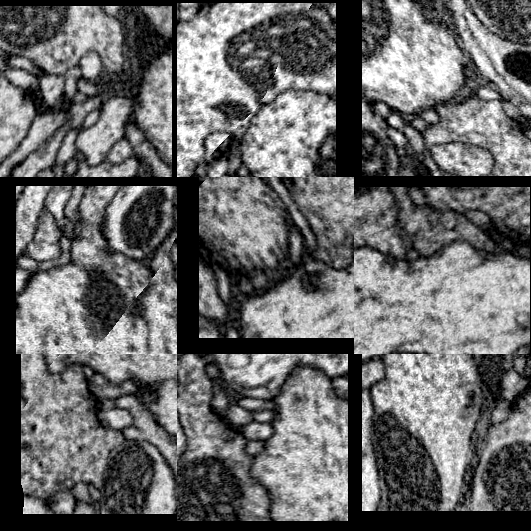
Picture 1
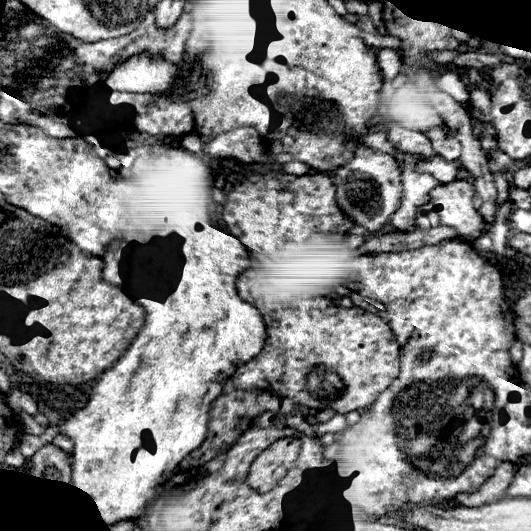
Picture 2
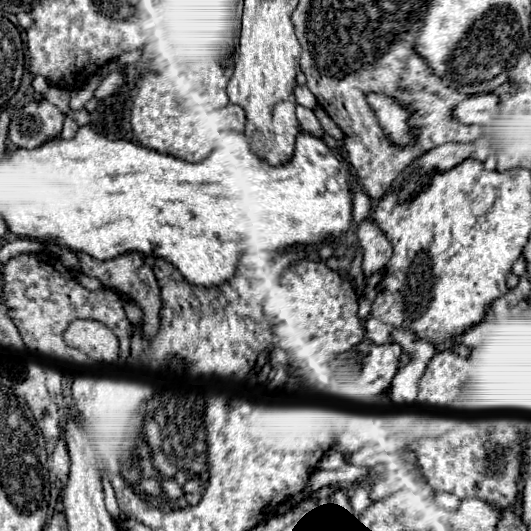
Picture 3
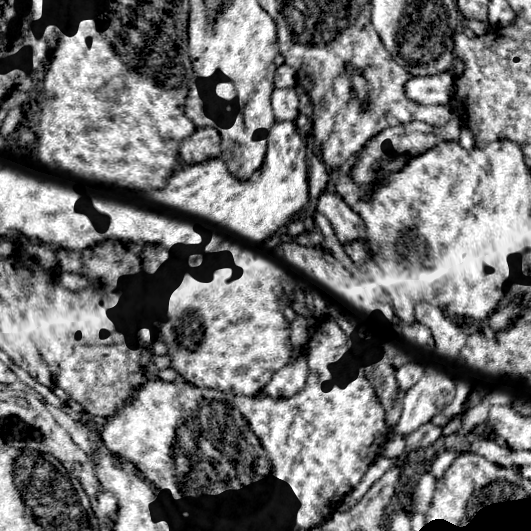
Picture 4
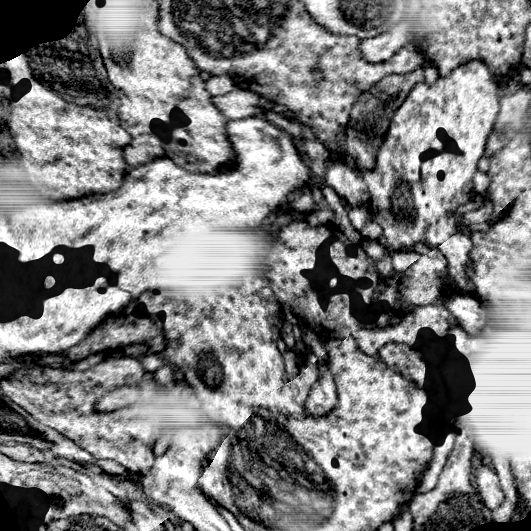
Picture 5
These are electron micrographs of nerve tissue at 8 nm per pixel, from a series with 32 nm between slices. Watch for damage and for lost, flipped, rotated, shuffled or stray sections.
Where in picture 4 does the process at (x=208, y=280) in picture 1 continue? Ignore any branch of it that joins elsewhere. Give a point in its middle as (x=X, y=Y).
(x=347, y=224)

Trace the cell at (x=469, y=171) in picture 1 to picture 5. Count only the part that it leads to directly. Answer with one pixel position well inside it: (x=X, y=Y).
(x=116, y=399)

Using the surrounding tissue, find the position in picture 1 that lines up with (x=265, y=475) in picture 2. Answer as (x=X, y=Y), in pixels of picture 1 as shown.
(x=478, y=161)

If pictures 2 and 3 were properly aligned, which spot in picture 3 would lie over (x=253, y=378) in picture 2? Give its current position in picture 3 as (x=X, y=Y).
(x=166, y=282)

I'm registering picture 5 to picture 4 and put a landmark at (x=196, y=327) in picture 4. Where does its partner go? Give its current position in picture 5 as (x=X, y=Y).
(x=214, y=363)

